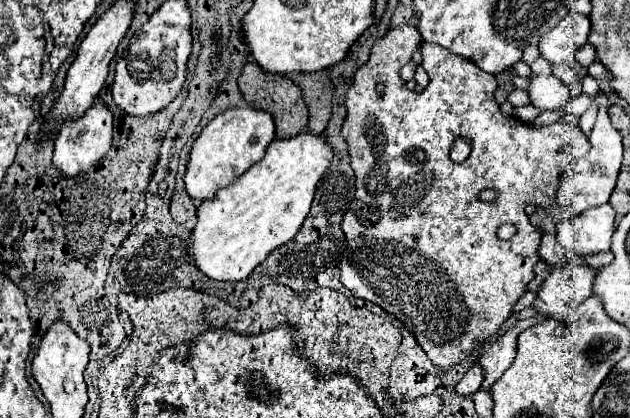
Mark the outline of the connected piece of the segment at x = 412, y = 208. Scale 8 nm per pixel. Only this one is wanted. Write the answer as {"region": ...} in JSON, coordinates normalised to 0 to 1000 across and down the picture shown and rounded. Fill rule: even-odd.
{"region":[[[644,57],[644,62],[619,67],[616,81],[590,110],[587,144],[562,177],[562,201],[549,220],[549,239],[546,239],[546,254],[549,254],[552,273],[549,273],[549,292],[543,301],[543,325],[549,330],[549,340],[556,349],[556,378],[559,378],[556,397],[562,407],[562,416],[565,416],[565,469],[562,469],[562,478],[556,488],[556,502],[543,522],[543,550],[549,560],[549,584],[552,589],[549,589],[549,598],[543,608],[543,622],[540,622],[540,675],[565,713],[594,722],[603,737],[610,737],[616,751],[629,756],[629,766],[635,766],[648,785],[648,794],[657,799],[660,818],[679,847],[679,856],[686,861],[686,871],[692,880],[702,880],[702,885],[711,885],[711,880],[730,871],[752,837],[759,837],[765,823],[771,823],[775,804],[778,804],[778,818],[787,813],[787,804],[794,794],[794,780],[806,766],[806,756],[813,751],[816,727],[822,722],[822,713],[829,703],[835,703],[835,694],[838,694],[835,684],[848,665],[851,598],[857,593],[857,574],[860,574],[860,555],[841,536],[841,526],[838,526],[838,517],[832,507],[832,493],[838,483],[844,483],[841,488],[848,488],[851,498],[870,498],[870,493],[876,493],[879,488],[879,464],[883,464],[883,450],[886,450],[886,435],[889,435],[889,421],[895,416],[895,402],[905,388],[911,388],[921,373],[927,373],[933,364],[933,354],[937,354],[933,330],[924,321],[924,311],[921,311],[917,297],[879,292],[873,301],[851,306],[844,297],[835,297],[835,292],[822,287],[819,278],[800,278],[797,263],[794,263],[794,254],[790,254],[790,244],[784,239],[784,215],[787,215],[787,187],[781,177],[756,163],[756,153],[749,153],[746,144],[737,144],[733,134],[717,134],[717,124],[705,124],[705,115],[692,115],[692,105],[670,105],[667,77],[657,62]],[[663,110],[670,110],[673,167],[683,182],[683,201],[670,220],[648,215],[644,196],[635,191],[635,163],[644,148],[654,144],[654,124]],[[603,191],[610,196],[610,225],[600,225],[600,215],[597,215],[597,201]],[[733,325],[746,335],[749,364],[746,364],[746,373],[737,388],[724,392],[724,388],[714,383],[714,354]],[[771,450],[784,450],[794,464],[787,483],[765,483],[762,478],[762,459],[771,455]],[[803,531],[810,531],[810,536],[816,536],[822,545],[816,574],[794,574],[790,569],[790,545],[797,536],[803,536]]]}

